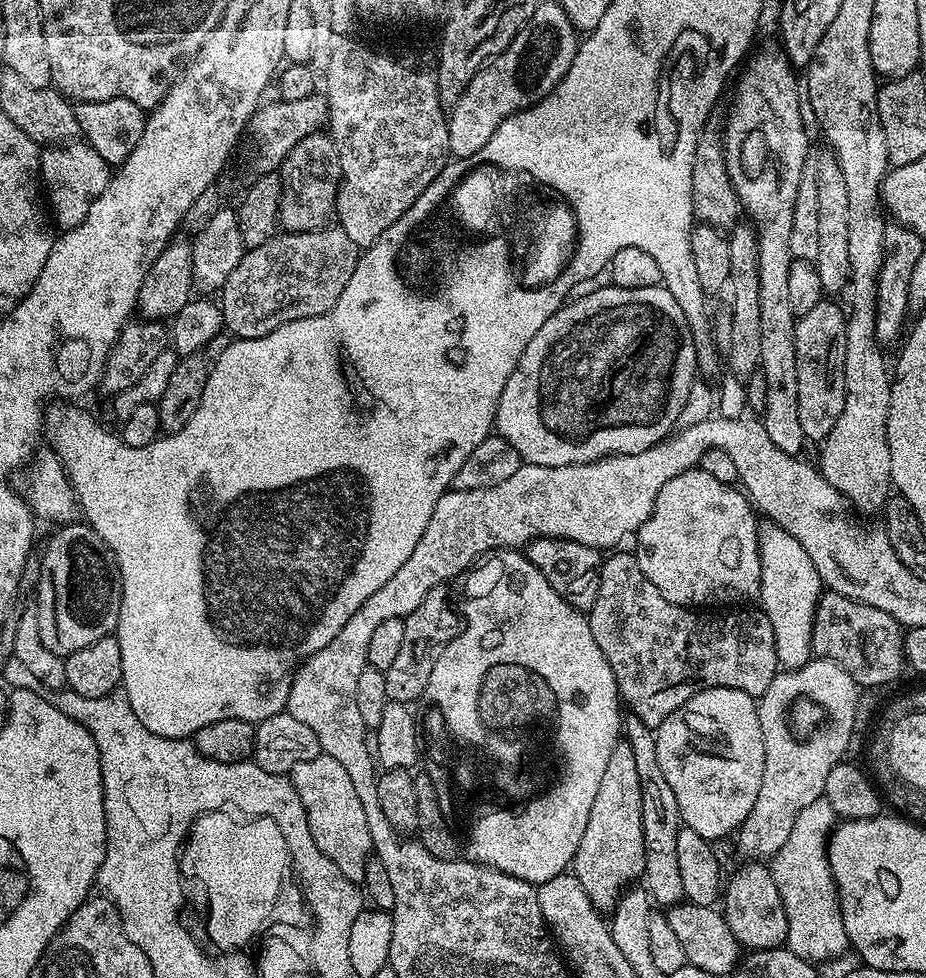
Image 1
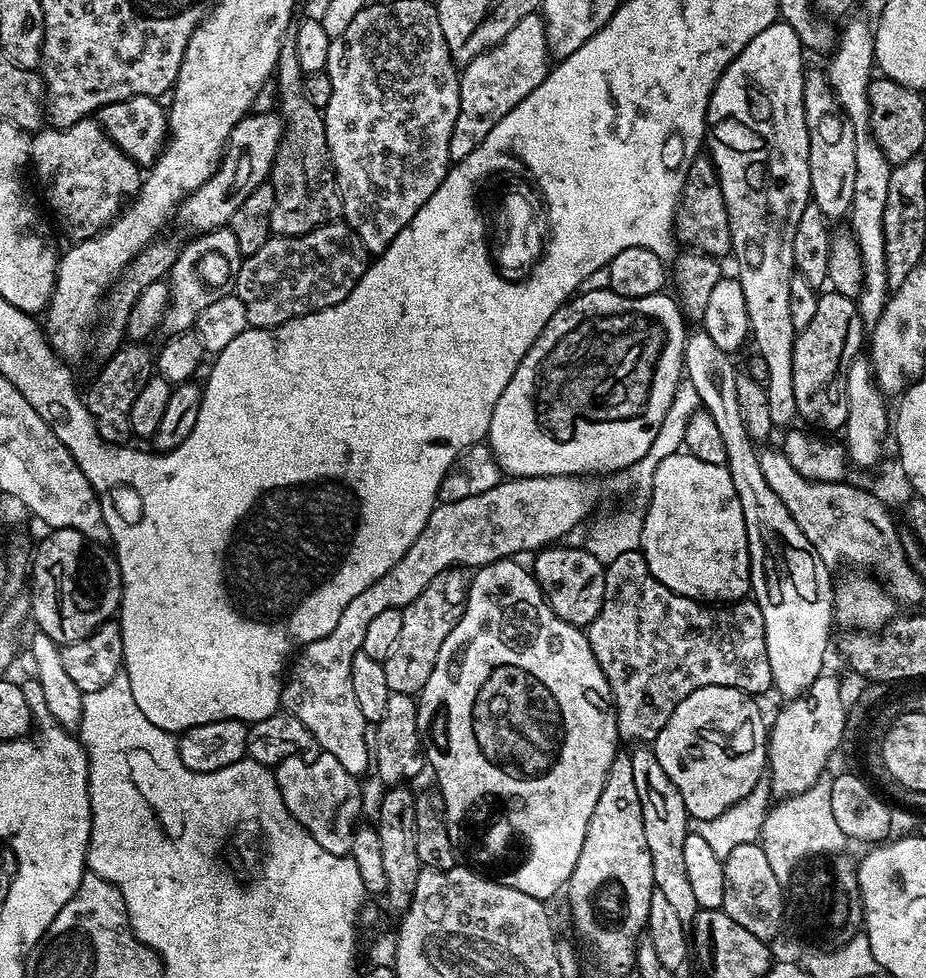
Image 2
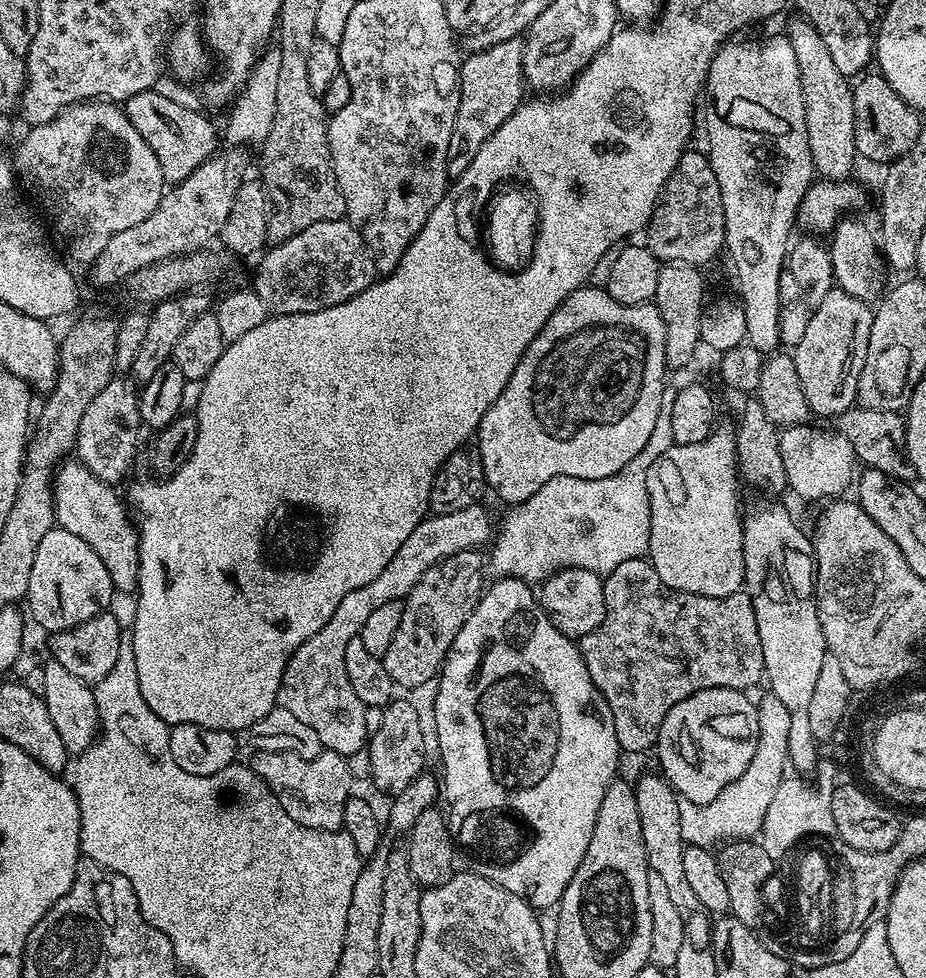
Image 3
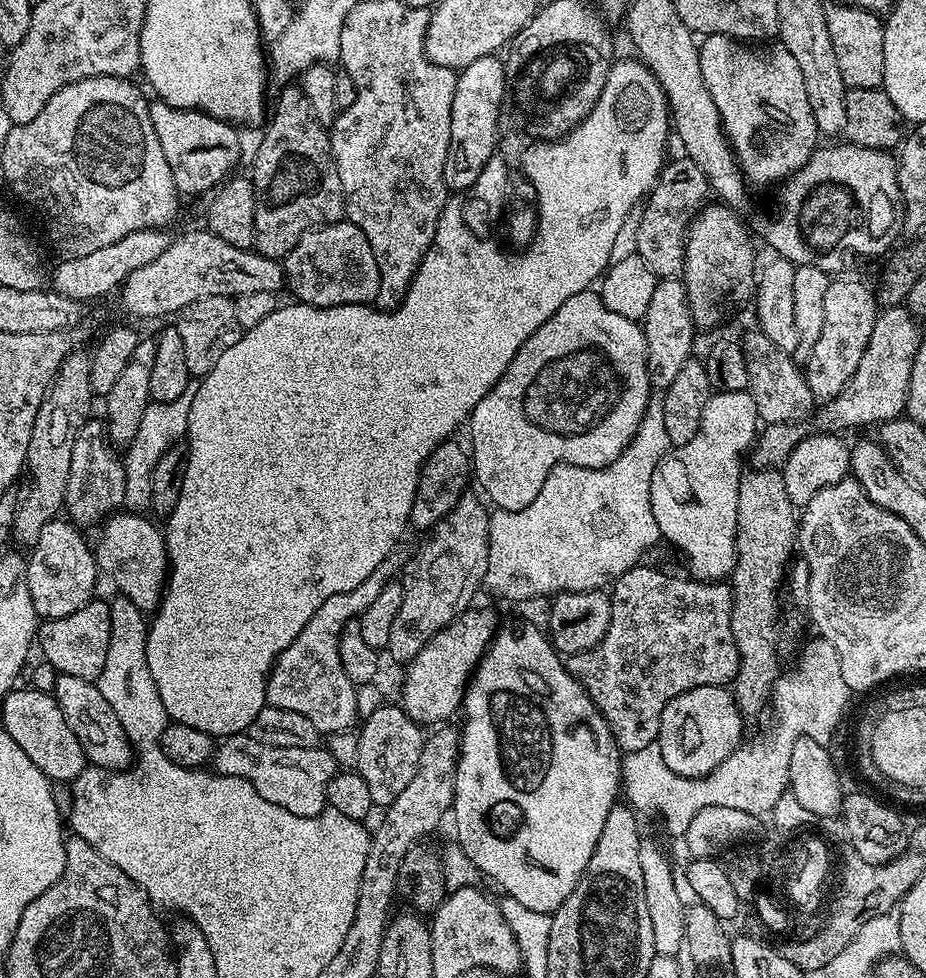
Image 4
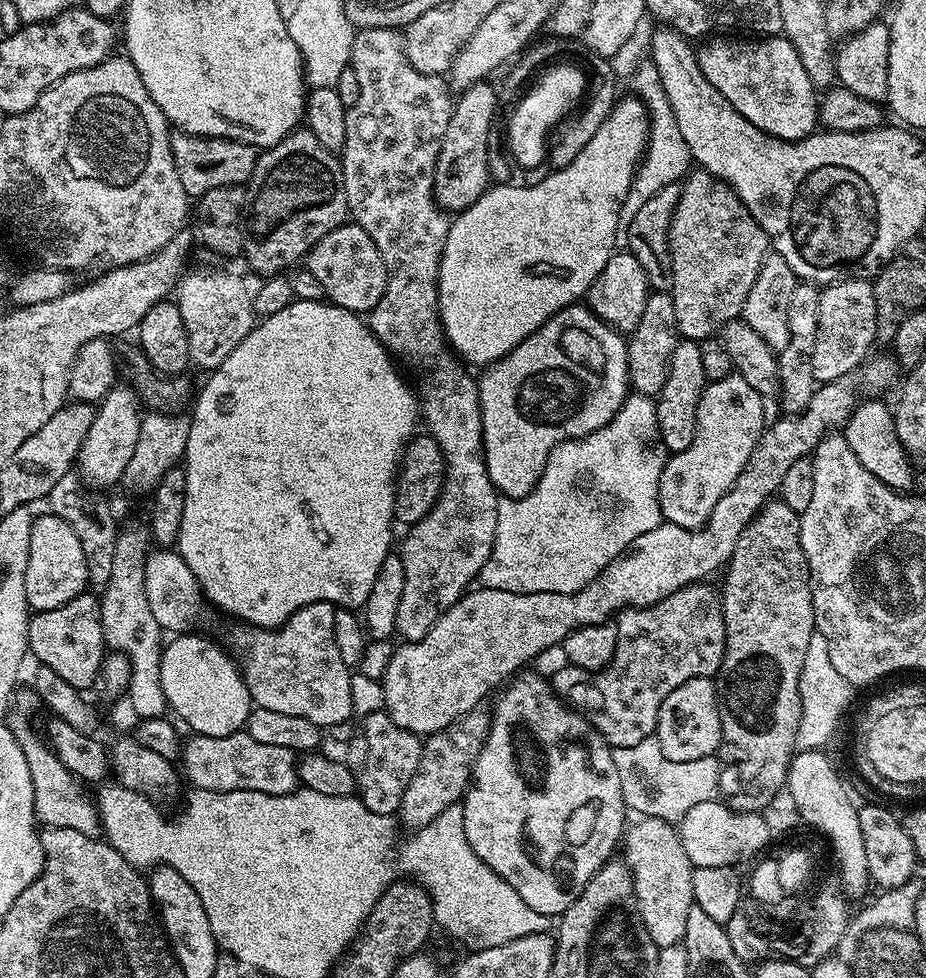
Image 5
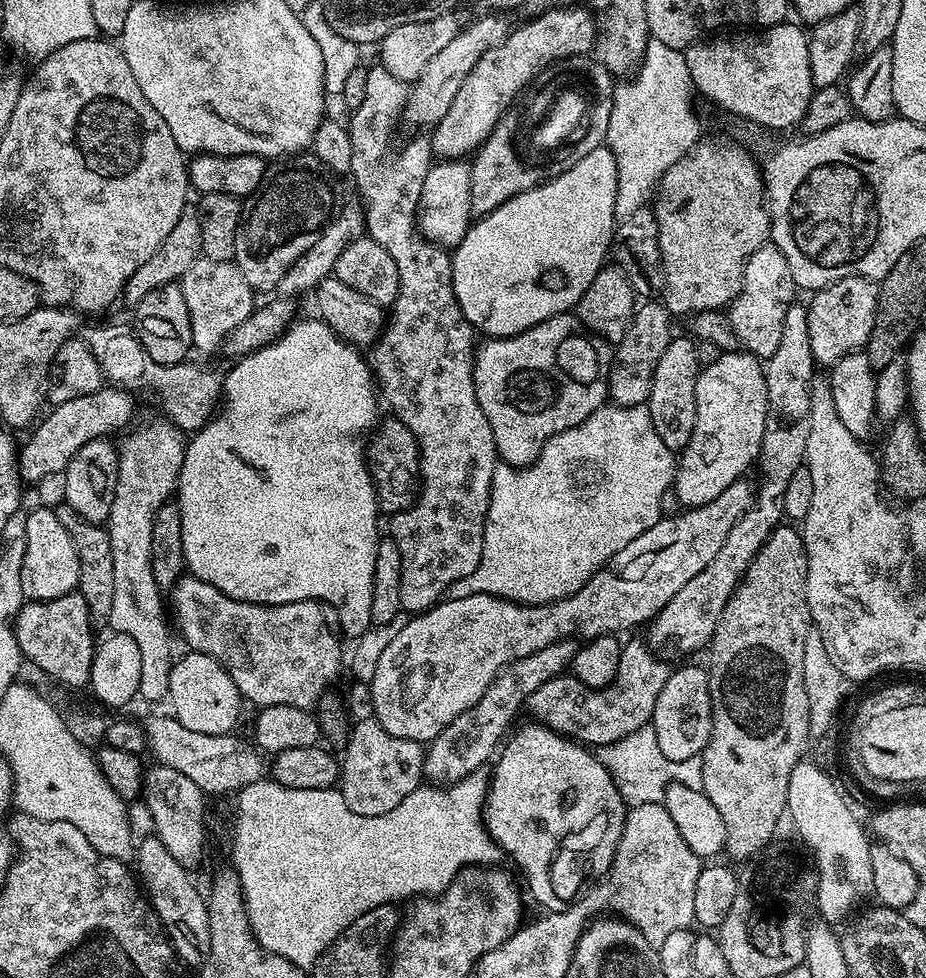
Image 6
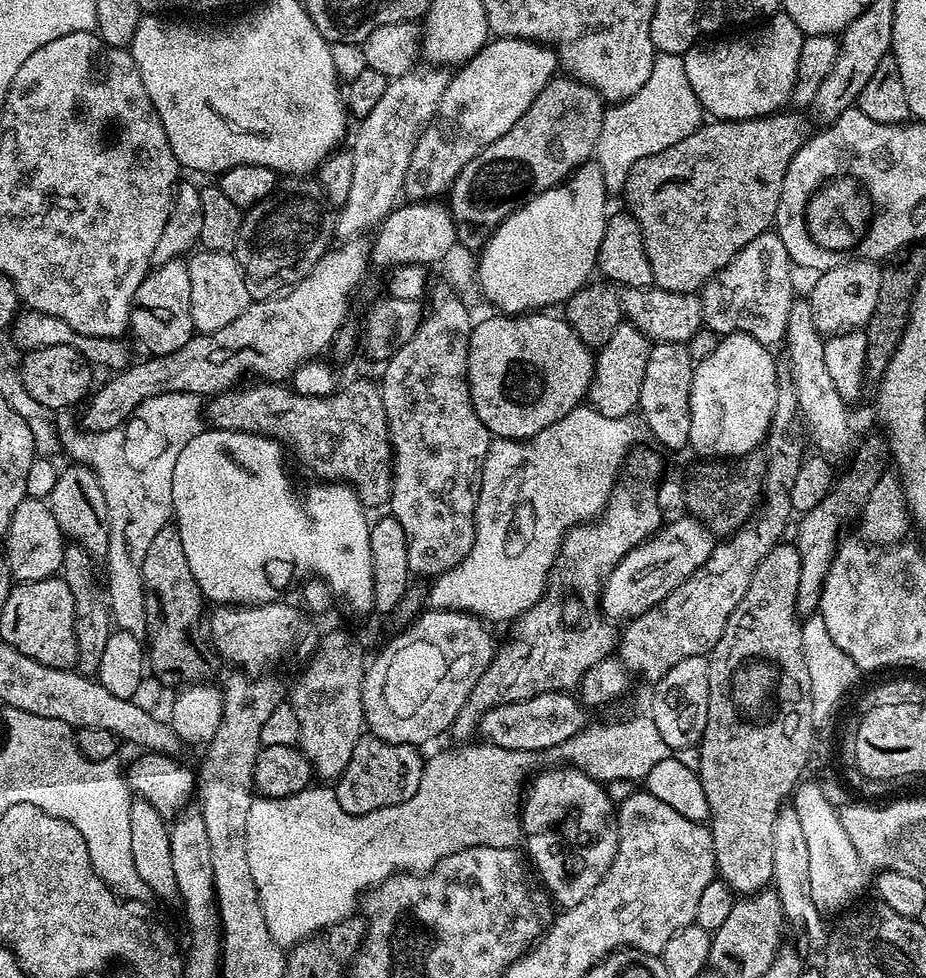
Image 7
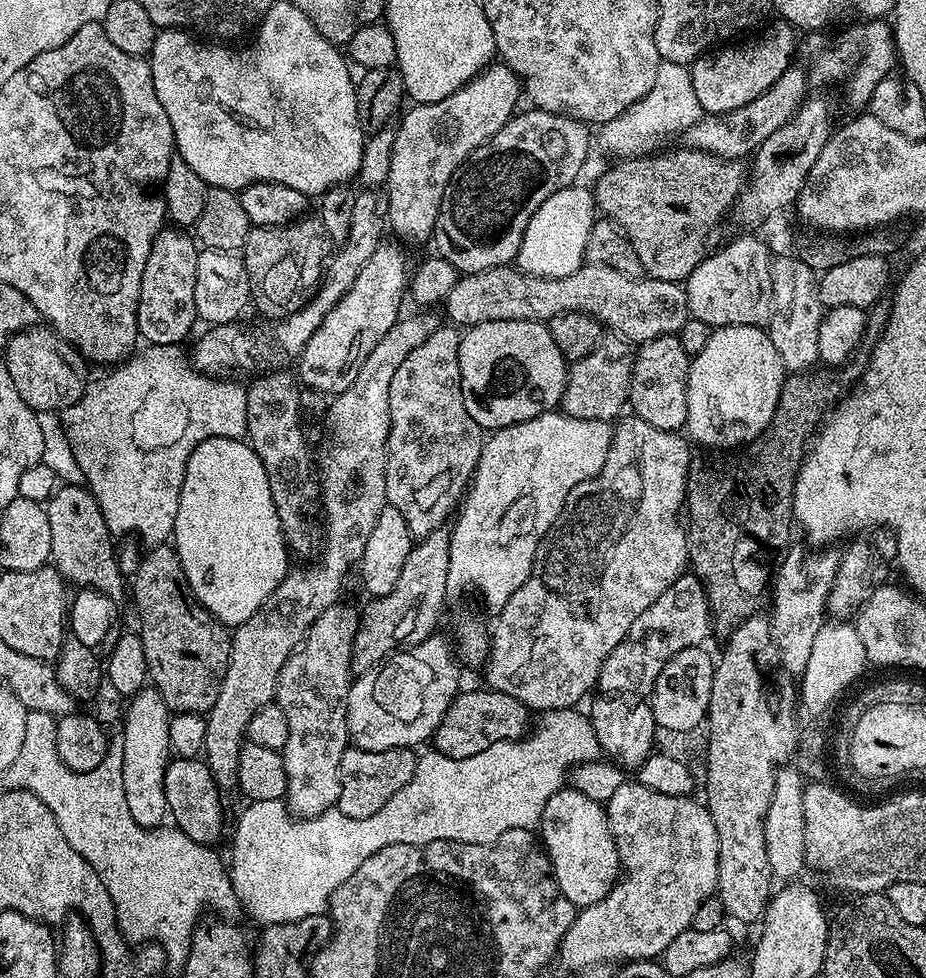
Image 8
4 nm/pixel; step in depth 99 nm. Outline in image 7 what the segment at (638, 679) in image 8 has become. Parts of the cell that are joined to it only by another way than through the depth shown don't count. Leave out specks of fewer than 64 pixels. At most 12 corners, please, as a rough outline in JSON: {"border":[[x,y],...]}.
{"border":[[778,379],[762,499],[682,586],[627,621],[625,668],[655,682],[707,657],[785,539],[806,432]]}

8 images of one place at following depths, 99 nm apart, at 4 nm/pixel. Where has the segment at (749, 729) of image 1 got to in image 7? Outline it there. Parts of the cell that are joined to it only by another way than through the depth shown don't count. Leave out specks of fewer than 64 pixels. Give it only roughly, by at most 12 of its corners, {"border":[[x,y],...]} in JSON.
{"border":[[691,656],[655,681],[650,715],[669,750],[699,745],[708,661]]}

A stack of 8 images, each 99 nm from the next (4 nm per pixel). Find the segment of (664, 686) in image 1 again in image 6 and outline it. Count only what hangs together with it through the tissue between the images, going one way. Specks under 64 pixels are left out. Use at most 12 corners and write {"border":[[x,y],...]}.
{"border":[[643,639],[591,688],[542,682],[526,712],[559,736],[603,746],[652,723],[673,669]]}

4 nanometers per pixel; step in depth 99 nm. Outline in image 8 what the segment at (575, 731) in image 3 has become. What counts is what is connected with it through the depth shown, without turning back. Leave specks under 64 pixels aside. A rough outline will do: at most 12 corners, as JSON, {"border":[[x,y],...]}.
{"border":[[565,786],[538,836],[577,909],[606,898],[620,855],[605,805]]}

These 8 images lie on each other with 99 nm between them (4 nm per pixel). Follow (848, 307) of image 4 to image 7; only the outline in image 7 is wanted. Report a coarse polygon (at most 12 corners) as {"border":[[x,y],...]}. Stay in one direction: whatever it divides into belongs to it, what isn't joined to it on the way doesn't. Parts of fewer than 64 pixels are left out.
{"border":[[851,260],[815,277],[806,299],[821,336],[868,325],[879,263]]}

